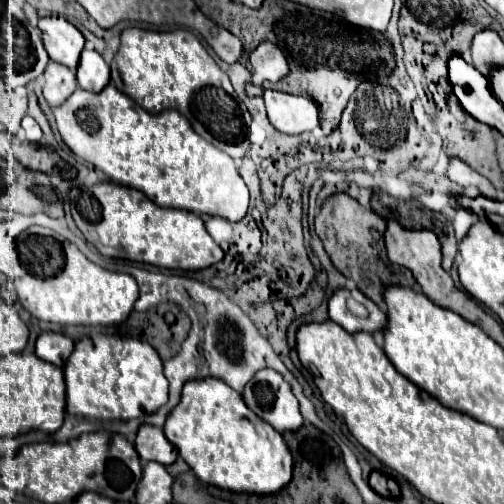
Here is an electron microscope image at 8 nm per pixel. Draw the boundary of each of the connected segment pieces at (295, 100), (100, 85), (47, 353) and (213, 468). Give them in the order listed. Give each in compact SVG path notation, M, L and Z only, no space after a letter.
M266 89L262 97L270 123L282 133L298 135L304 131L312 131L320 125L318 107L308 97L288 95L274 89Z
M82 51L78 63L78 85L86 91L102 91L110 83L110 67L96 51Z
M42 333L36 341L36 355L56 367L64 367L68 355L72 353L74 341L62 333Z
M220 379L188 381L182 399L164 425L168 441L192 467L198 479L234 493L268 495L292 479L292 455L278 431L256 417L236 393Z

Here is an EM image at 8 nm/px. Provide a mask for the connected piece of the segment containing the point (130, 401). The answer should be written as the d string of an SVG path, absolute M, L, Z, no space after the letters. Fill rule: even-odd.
M94 335L76 343L74 353L70 355L64 367L64 379L68 373L66 385L66 411L84 419L102 419L102 421L128 421L140 415L150 415L158 411L168 401L168 379L162 373L162 361L156 349L140 339L116 337L116 335Z

